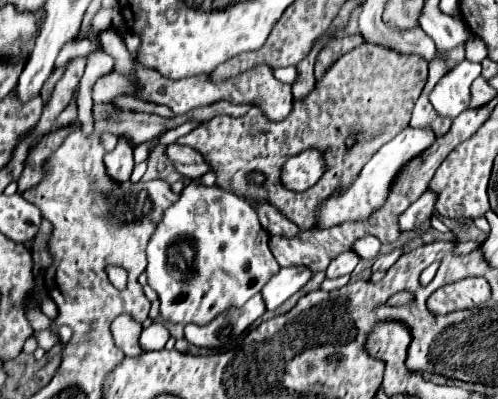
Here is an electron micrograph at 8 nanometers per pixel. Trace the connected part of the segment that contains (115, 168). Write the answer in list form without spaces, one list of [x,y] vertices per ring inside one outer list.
[[[125,135],[117,137],[117,145],[113,151],[105,153],[105,165],[107,165],[107,173],[115,179],[115,181],[125,181],[131,177],[133,171],[133,141]]]

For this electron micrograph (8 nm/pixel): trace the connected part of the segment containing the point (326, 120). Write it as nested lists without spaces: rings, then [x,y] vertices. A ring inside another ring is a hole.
[[[363,43],[333,63],[323,81],[317,83],[315,91],[303,101],[295,101],[293,111],[285,121],[269,121],[257,107],[251,107],[243,117],[217,115],[211,121],[197,125],[191,133],[179,137],[177,143],[167,145],[165,155],[173,167],[189,179],[205,175],[213,167],[217,173],[217,187],[243,197],[251,205],[259,205],[257,215],[269,235],[297,237],[301,229],[315,227],[317,205],[339,185],[351,183],[361,171],[363,163],[371,159],[371,153],[375,153],[381,145],[391,141],[399,131],[403,131],[403,127],[409,125],[411,111],[425,83],[427,61],[423,57],[405,55],[383,45]],[[353,135],[357,141],[351,149],[347,149],[345,141]],[[307,149],[317,149],[323,155],[323,177],[307,191],[289,191],[279,179],[283,163],[291,155],[299,155],[299,151]],[[249,171],[263,171],[267,175],[265,185],[251,185],[245,179]],[[261,203],[269,205],[261,207]]]

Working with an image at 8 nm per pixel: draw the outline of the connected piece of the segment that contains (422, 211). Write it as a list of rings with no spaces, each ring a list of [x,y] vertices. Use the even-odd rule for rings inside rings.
[[[427,191],[419,201],[415,201],[407,211],[403,211],[403,215],[399,217],[399,229],[401,231],[413,231],[419,225],[427,223],[435,211],[433,209],[433,201],[435,201],[433,197],[435,197],[435,193]]]

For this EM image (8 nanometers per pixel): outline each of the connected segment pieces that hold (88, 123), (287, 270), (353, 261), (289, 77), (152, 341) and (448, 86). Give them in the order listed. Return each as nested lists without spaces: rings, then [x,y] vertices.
[[[97,51],[97,53],[87,55],[87,67],[85,67],[85,73],[81,77],[79,97],[77,97],[79,121],[83,123],[83,127],[81,127],[83,135],[92,135],[94,132],[93,119],[91,119],[91,107],[93,107],[91,91],[93,91],[93,85],[99,77],[103,77],[111,71],[113,71],[113,59],[105,51],[103,53]]]
[[[293,265],[279,269],[277,275],[273,275],[267,285],[261,289],[263,301],[269,311],[275,311],[281,303],[285,303],[291,295],[295,295],[309,279],[313,277],[313,271],[305,265]]]
[[[345,251],[341,253],[339,257],[335,257],[331,261],[331,265],[327,267],[327,277],[333,279],[333,277],[341,277],[341,275],[347,275],[355,269],[355,265],[359,263],[359,255],[355,255],[353,251]]]
[[[294,66],[274,69],[273,74],[278,81],[288,84],[292,84],[298,76],[297,69]]]
[[[155,321],[155,323],[151,323],[147,329],[143,329],[143,333],[141,333],[141,337],[139,337],[139,343],[141,343],[141,347],[145,347],[147,351],[159,351],[159,349],[165,347],[167,339],[169,339],[167,327],[165,327],[163,323],[157,323],[157,321]]]
[[[466,59],[453,71],[449,71],[431,93],[431,103],[437,113],[449,119],[455,119],[459,113],[463,113],[471,103],[471,83],[481,75],[481,71],[480,63],[472,63]]]

